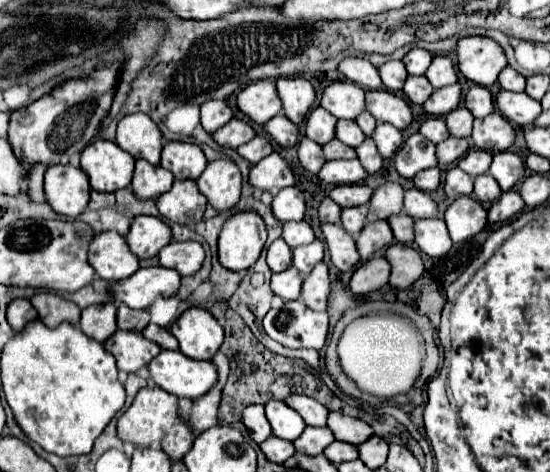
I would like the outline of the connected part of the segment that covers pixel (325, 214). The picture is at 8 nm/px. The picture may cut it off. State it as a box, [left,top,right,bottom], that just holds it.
[318,198,340,224]

